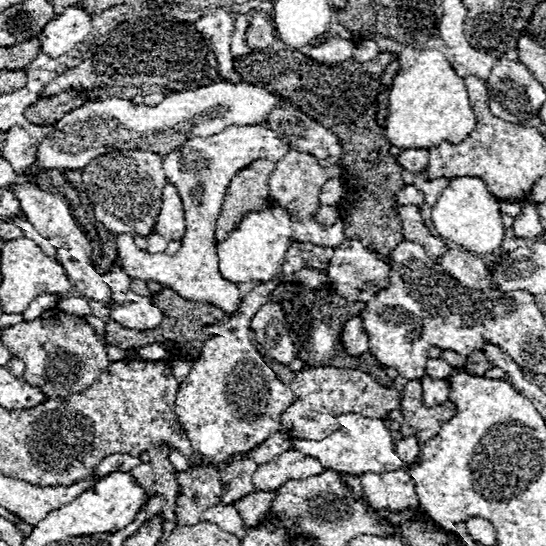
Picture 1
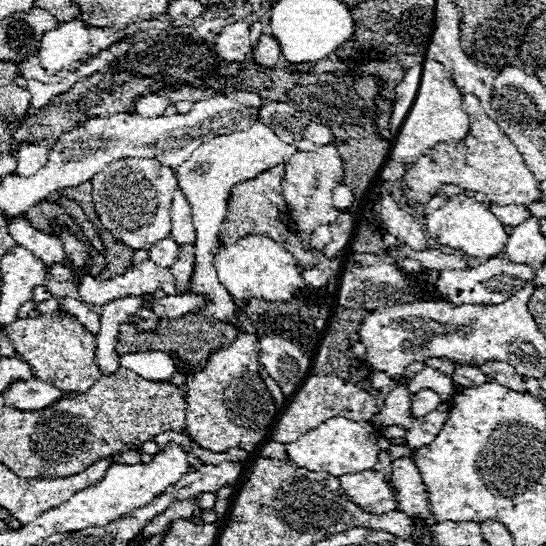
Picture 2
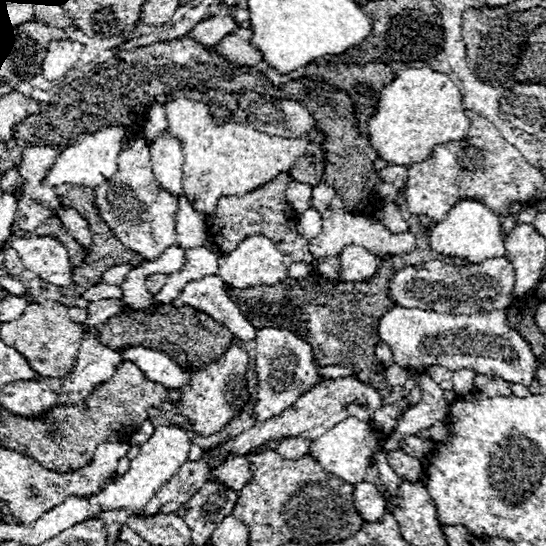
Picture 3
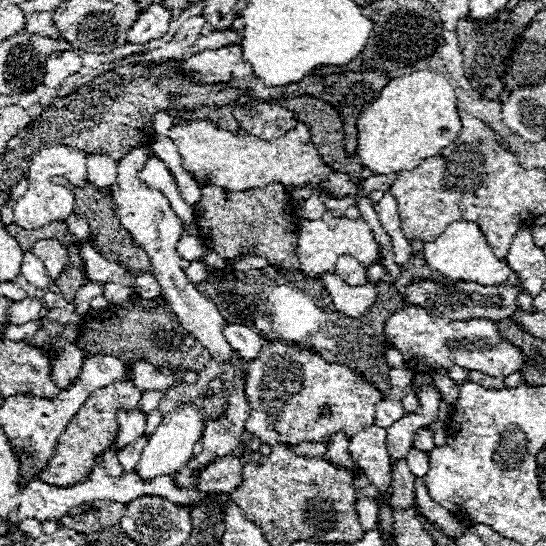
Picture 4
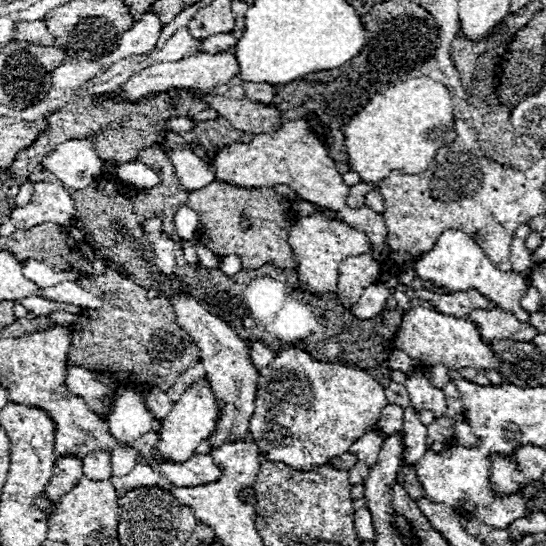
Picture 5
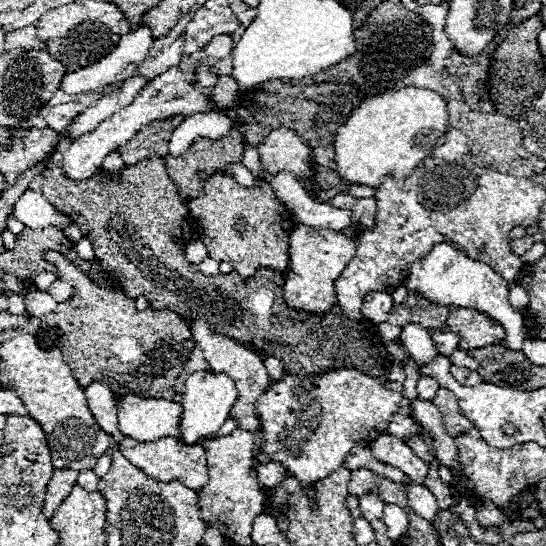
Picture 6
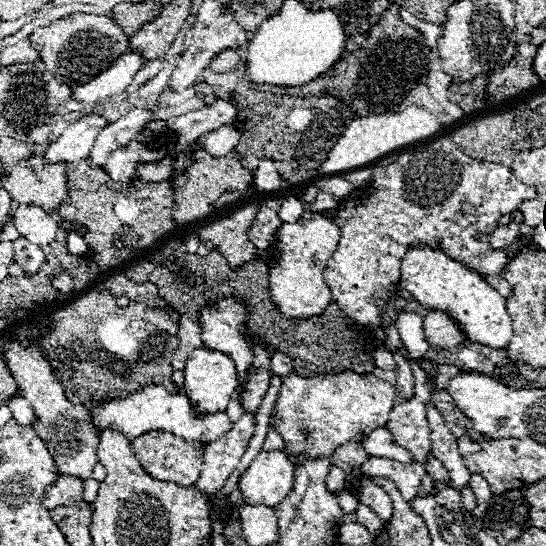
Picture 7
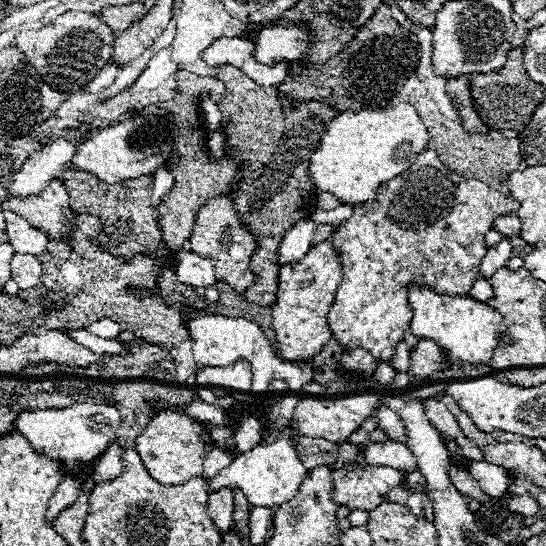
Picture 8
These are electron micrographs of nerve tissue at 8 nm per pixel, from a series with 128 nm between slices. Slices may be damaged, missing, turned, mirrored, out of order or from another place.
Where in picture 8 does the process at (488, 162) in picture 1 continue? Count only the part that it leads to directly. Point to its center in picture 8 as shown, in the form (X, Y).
(429, 226)

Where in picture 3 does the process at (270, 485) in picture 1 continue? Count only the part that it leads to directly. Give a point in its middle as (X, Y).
(237, 472)

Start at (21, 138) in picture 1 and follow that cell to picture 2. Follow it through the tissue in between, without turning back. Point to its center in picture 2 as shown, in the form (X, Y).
(30, 158)

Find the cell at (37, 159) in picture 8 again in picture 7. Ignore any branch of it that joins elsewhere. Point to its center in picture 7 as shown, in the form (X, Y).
(75, 144)

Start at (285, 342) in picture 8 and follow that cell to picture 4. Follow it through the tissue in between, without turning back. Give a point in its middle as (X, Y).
(322, 242)

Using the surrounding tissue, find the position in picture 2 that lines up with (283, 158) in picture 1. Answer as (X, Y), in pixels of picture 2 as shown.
(295, 161)

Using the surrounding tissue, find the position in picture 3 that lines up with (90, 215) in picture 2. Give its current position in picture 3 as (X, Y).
(84, 214)

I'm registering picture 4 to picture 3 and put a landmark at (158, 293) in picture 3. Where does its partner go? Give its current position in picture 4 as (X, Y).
(155, 288)

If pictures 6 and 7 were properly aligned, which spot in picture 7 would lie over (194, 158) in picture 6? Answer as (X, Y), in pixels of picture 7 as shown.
(201, 175)

